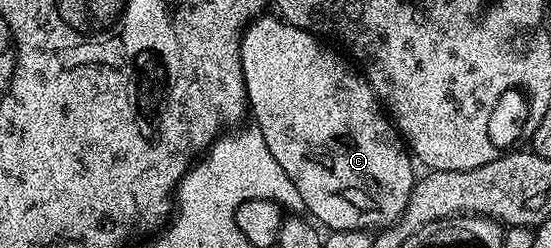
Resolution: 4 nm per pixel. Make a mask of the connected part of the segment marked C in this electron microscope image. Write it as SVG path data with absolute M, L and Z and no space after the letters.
M281 16L266 17L255 18L242 36L246 101L249 113L258 121L256 129L264 136L272 156L276 156L276 164L296 184L305 213L330 232L374 232L392 225L404 212L416 181L415 163L402 135L365 78L337 49L329 50L325 41Z

